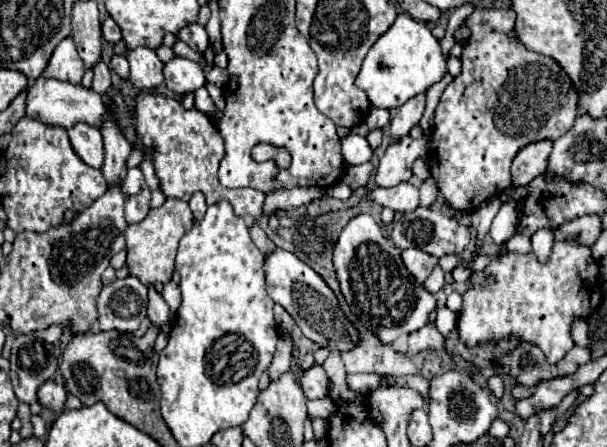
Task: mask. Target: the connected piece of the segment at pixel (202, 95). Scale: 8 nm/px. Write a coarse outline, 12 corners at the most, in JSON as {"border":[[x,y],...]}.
{"border":[[205,86],[194,93],[194,107],[212,116],[222,118]]}

